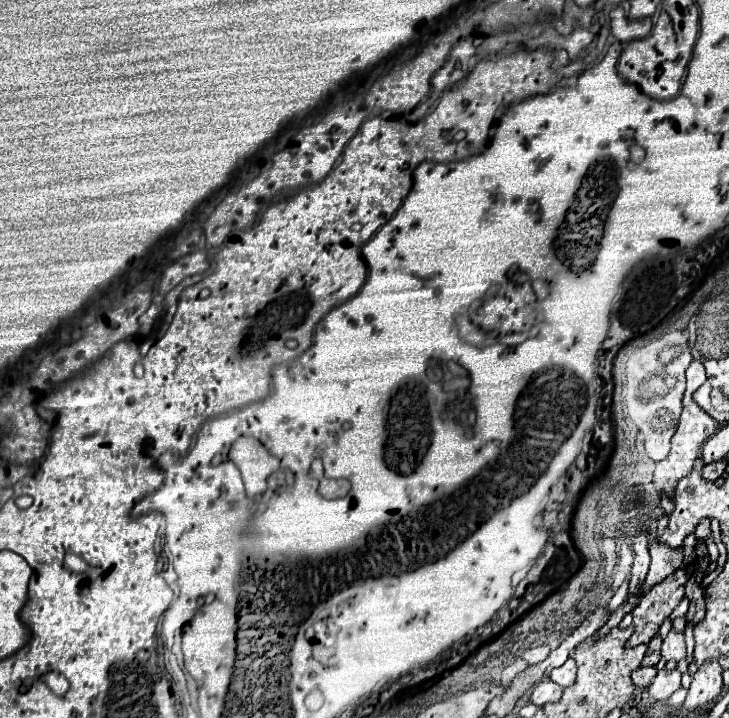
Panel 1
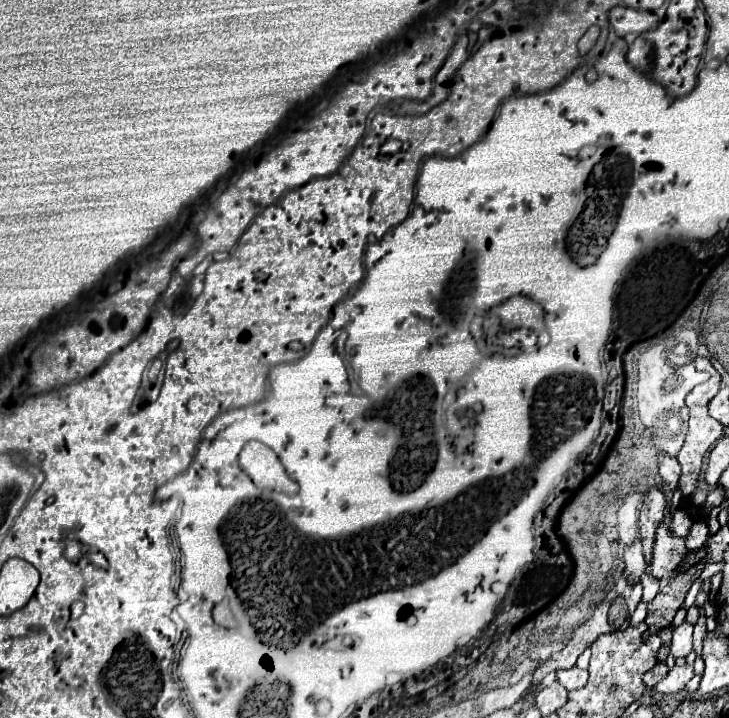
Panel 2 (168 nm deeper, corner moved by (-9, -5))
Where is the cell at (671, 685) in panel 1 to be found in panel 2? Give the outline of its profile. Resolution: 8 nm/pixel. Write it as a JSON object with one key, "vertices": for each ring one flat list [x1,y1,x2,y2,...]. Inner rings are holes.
{"vertices":[[684,665,684,667,674,667,668,671,668,675,656,685,656,691,658,693,678,693,686,687,686,683,694,677,694,671,692,667]]}

